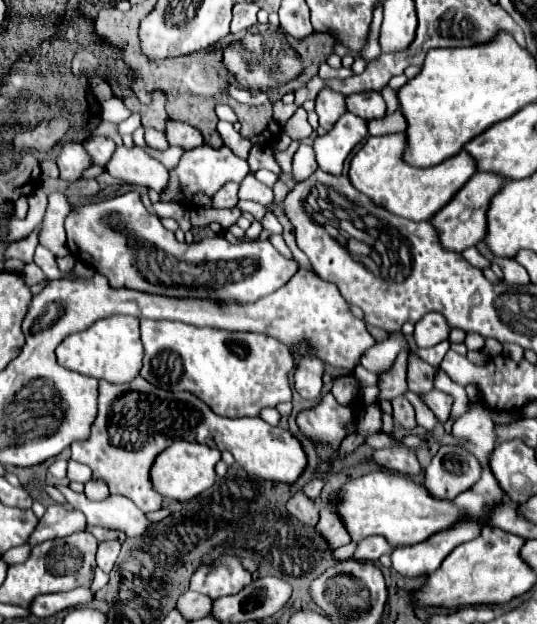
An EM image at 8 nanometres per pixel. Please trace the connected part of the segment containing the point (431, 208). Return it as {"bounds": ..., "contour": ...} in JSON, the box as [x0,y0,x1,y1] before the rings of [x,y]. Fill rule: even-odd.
{"bounds":[349,135,475,221],"contour":[[[383,135],[383,137],[367,137],[365,145],[355,153],[349,165],[349,179],[351,185],[367,195],[375,205],[391,211],[393,215],[411,219],[411,221],[425,221],[431,219],[453,195],[455,191],[475,173],[473,159],[465,155],[465,151],[445,159],[443,163],[419,169],[411,167],[401,161],[401,153],[405,149],[405,135]]]}

